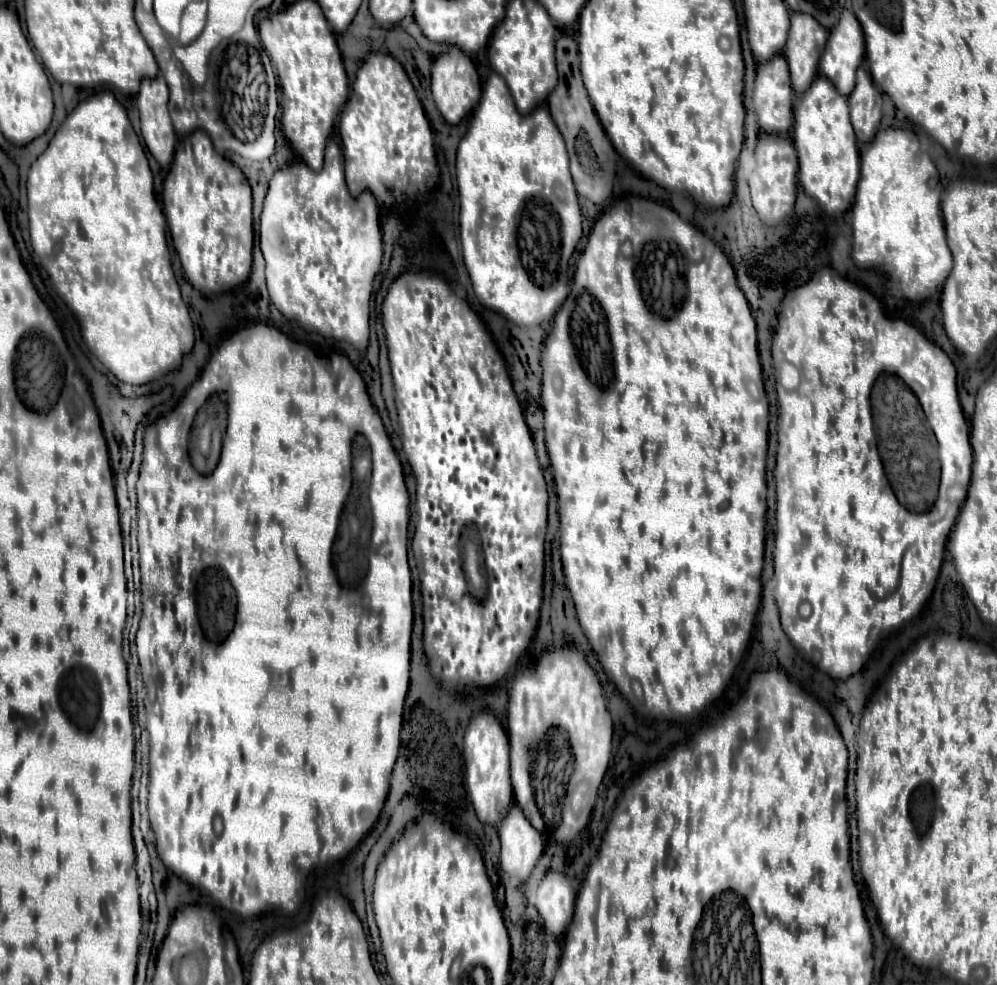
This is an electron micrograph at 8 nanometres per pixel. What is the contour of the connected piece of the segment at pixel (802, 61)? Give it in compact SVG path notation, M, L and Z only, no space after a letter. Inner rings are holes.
M790 14L790 32L784 48L792 74L792 88L802 94L818 74L818 60L822 56L828 30L816 22L810 14Z

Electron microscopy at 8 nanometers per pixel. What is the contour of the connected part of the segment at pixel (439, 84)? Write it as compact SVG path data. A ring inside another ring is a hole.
M452 46L446 54L440 54L434 64L432 64L432 96L434 102L440 110L440 114L444 116L444 120L448 124L458 124L480 100L480 78L478 72L472 64L472 60L466 54L460 54L460 50L456 50L456 46Z

